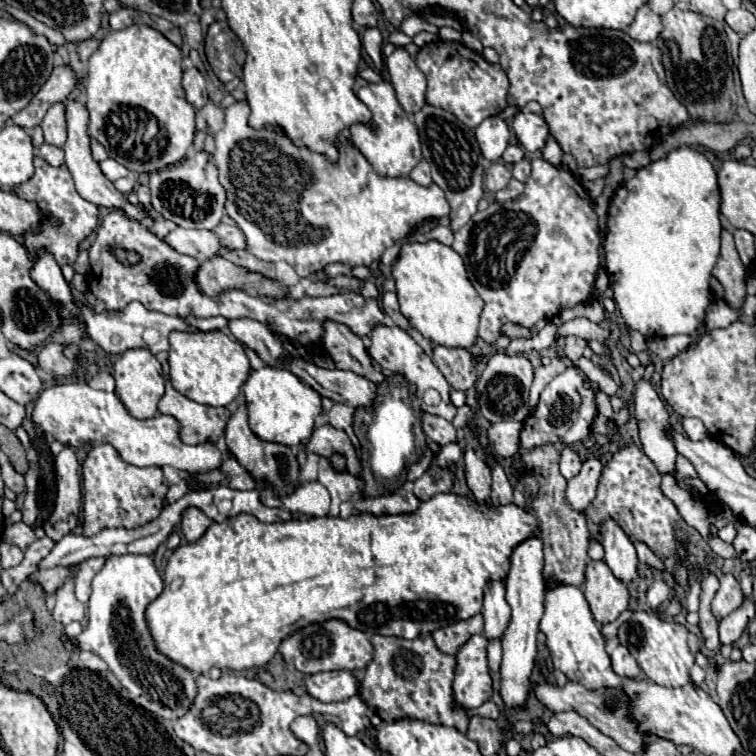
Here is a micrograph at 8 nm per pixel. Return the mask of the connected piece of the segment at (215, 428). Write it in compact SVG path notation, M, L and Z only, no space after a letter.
M170 383L158 403L158 411L162 415L176 417L180 425L180 441L186 445L200 445L206 441L216 443L224 435L224 427L230 419L230 411L226 407L200 405L184 397Z

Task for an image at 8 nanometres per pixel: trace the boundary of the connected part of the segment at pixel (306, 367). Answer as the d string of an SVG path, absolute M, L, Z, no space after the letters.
M290 355L286 357L286 365L294 375L306 379L314 391L336 403L346 403L354 409L370 409L376 399L376 383L352 371L322 369L312 363L306 363L300 357Z

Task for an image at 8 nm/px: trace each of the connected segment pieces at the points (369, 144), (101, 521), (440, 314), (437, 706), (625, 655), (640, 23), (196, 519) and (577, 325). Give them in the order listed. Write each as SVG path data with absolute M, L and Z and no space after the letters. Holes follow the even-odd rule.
M386 81L376 85L366 83L356 91L356 95L372 111L372 121L378 125L378 131L374 133L368 125L352 125L350 133L354 145L360 149L360 153L364 153L364 157L376 169L376 173L380 173L380 177L408 177L422 159L420 137L412 117L408 117L408 113L404 113L402 105L398 103L392 85Z
M98 443L88 453L82 465L84 487L84 535L94 535L106 527L134 529L156 519L164 509L164 495L168 491L166 477L160 467L136 467L124 463L118 451L108 443ZM140 487L148 487L150 495L142 497Z
M438 241L406 243L392 269L400 311L408 323L434 345L470 349L478 339L478 319L484 301L472 287L462 257Z
M372 635L374 659L366 667L366 675L360 683L362 701L372 707L384 721L412 717L428 723L440 723L456 727L460 733L466 733L468 715L452 697L452 681L456 657L440 653L430 635L416 637L412 641L400 637Z
M618 645L610 657L612 657L612 667L614 667L614 671L618 675L622 675L622 677L638 677L642 673L636 659L630 655L630 651L624 645Z
M648 5L640 7L634 23L628 27L628 35L636 41L656 41L662 31L660 15L656 15Z
M196 507L184 509L180 527L182 527L184 537L186 537L190 543L192 543L192 541L198 541L210 525L212 525L212 519L210 519L204 511L200 511L200 509L196 509Z
M570 319L570 321L564 321L558 325L558 331L556 331L556 337L580 337L580 339L600 339L600 341L606 341L608 337L608 331L604 331L600 325L588 321L588 319Z

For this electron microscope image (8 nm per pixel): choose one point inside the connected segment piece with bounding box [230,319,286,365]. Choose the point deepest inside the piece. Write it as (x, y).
(252, 334)

